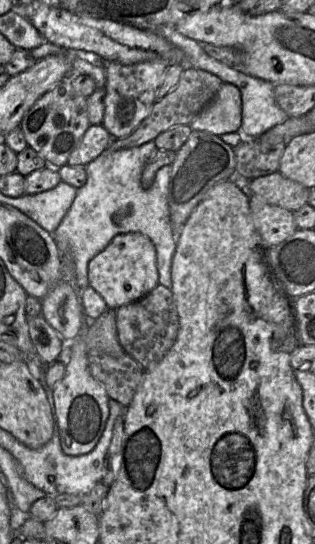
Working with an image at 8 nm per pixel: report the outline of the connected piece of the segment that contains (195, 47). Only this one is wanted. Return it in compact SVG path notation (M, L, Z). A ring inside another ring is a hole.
M174 27L148 31L161 31L162 35L169 42L179 48L185 54L187 63L186 67L205 70L211 74L216 75L223 82L235 85L240 90L242 98L241 131L244 134L244 140L255 139L276 125L284 123L289 118L288 115L278 106L275 100L274 84L244 73L233 67L227 66L218 60L211 58L206 54L201 46L201 43L182 35Z

